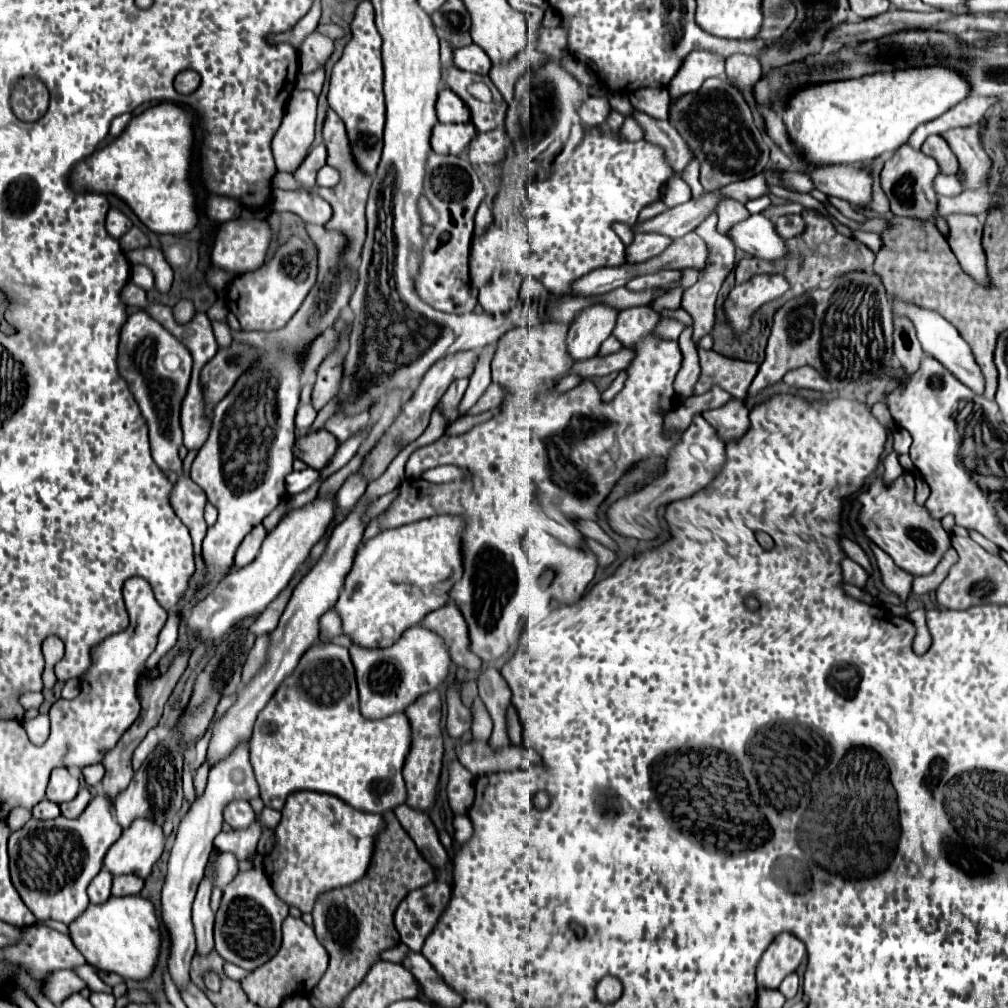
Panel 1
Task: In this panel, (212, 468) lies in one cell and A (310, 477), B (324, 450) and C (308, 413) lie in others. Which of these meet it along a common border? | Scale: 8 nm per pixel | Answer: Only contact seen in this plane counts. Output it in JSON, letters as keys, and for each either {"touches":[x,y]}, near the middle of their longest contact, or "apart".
{"A":{"touches":[285,483]},"B":{"touches":[293,448]},"C":{"touches":[295,416]}}

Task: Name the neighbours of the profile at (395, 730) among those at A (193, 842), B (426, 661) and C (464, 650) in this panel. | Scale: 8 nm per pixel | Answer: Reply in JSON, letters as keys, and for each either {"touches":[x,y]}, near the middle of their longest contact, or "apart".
{"A":{"touches":[253,769]},"B":{"touches":[358,694]},"C":"apart"}

